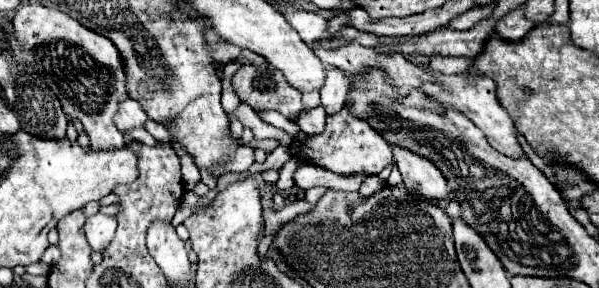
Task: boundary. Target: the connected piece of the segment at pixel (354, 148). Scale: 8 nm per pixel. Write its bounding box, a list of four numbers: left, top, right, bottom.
[299,108,393,174]

